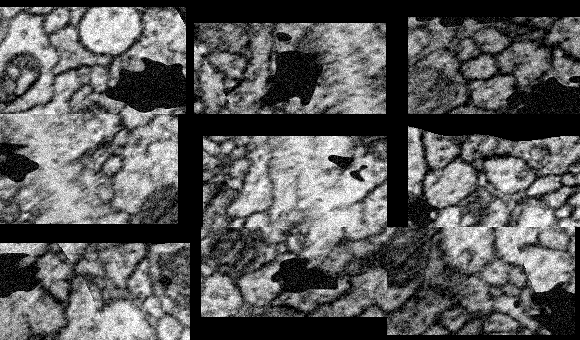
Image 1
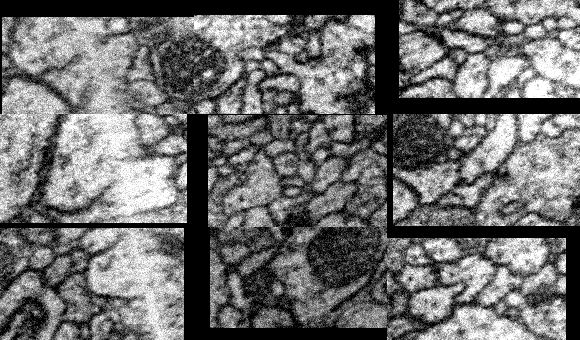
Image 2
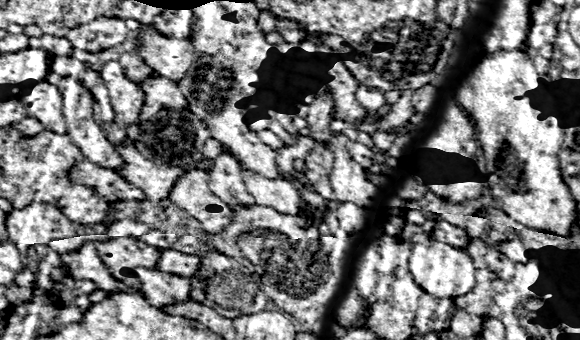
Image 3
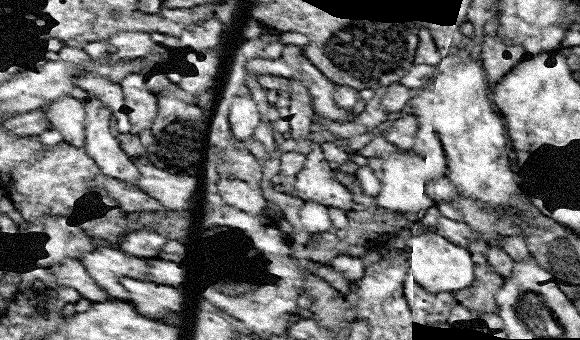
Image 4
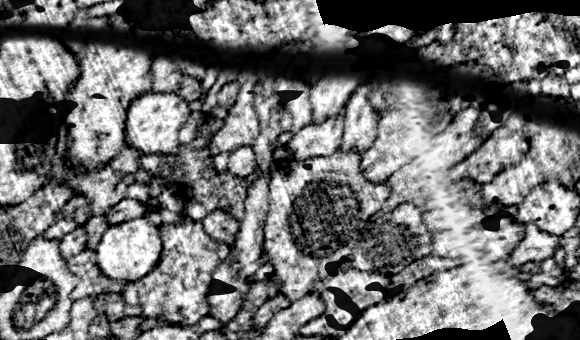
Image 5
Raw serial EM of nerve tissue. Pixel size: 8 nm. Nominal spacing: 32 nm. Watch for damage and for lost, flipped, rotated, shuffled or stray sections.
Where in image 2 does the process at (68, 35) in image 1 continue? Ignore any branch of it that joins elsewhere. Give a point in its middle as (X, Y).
(80, 305)

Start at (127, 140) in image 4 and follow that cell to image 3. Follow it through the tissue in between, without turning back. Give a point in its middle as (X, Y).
(115, 134)

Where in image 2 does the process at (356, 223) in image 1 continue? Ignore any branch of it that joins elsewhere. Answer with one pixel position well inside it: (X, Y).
(332, 199)

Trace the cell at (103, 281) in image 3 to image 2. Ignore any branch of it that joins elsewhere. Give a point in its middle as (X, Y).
(503, 281)

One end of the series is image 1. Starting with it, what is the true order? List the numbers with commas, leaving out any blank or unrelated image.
1, 5, 3, 4, 2

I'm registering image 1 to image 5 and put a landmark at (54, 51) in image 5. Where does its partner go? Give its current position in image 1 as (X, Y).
(38, 302)

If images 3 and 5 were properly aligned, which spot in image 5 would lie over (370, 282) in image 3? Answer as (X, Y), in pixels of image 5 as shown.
(201, 267)

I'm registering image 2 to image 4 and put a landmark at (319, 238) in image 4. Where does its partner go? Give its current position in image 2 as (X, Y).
(258, 227)

